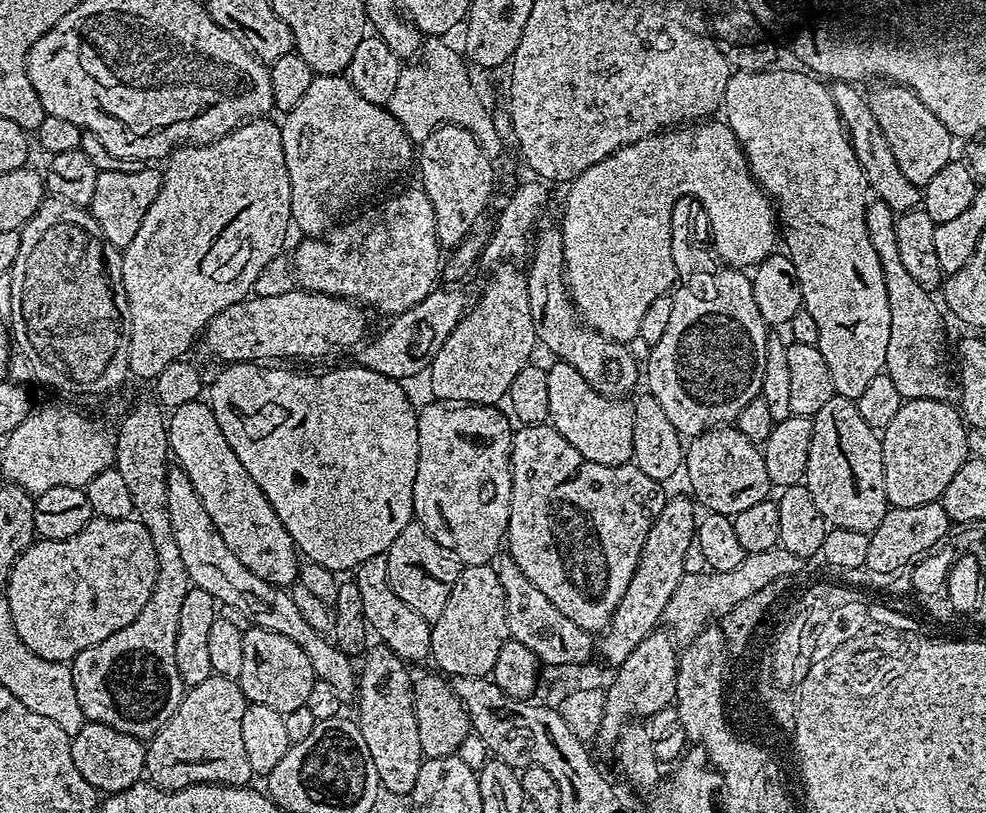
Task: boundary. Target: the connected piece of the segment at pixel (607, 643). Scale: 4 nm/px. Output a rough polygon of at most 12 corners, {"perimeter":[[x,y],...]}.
{"perimeter":[[669,495],[598,652],[623,666],[686,575],[698,508]]}

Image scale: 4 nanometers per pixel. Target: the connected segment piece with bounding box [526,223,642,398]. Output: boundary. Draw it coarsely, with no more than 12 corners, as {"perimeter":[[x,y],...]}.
{"perimeter":[[541,223],[527,265],[536,339],[594,390],[641,379],[627,343],[583,323],[568,294],[564,234]]}

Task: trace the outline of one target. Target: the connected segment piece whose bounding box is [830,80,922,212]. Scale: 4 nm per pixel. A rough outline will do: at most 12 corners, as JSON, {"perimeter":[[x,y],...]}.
{"perimeter":[[833,80],[834,106],[875,199],[917,207],[867,95]]}

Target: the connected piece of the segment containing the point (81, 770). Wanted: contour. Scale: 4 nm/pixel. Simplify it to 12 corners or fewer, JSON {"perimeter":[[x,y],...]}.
{"perimeter":[[85,722],[78,774],[100,794],[141,783],[145,741]]}

